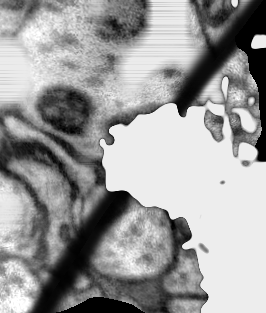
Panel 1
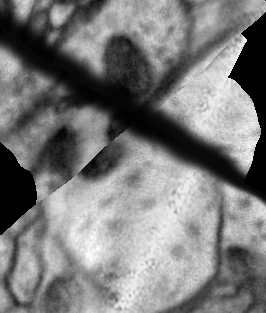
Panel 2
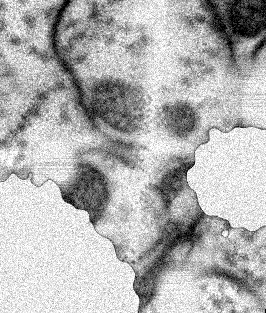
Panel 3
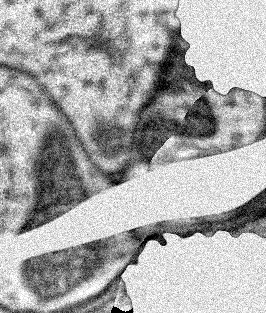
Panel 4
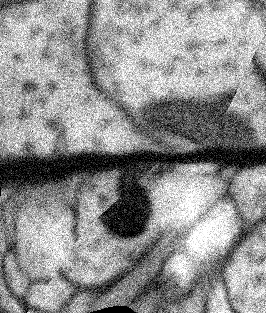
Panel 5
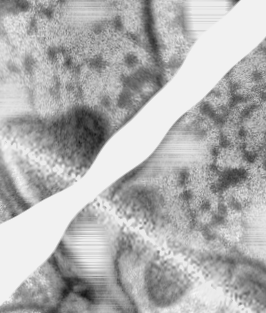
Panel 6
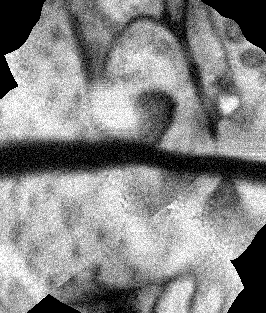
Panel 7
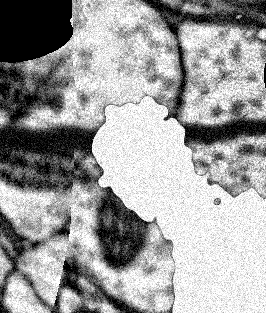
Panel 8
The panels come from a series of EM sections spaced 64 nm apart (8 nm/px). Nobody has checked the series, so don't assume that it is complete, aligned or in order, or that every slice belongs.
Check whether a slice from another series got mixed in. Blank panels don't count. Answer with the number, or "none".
none

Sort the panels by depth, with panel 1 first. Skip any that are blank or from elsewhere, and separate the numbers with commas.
1, 2, 3, 7, 8, 5, 4, 6

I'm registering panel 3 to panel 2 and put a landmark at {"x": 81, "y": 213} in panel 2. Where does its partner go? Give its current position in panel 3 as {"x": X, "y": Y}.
{"x": 206, "y": 82}

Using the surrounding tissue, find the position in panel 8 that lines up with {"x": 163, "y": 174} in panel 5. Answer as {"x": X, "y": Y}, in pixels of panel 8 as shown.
{"x": 81, "y": 183}

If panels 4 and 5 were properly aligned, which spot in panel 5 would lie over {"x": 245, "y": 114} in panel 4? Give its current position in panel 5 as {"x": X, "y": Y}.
{"x": 102, "y": 262}

